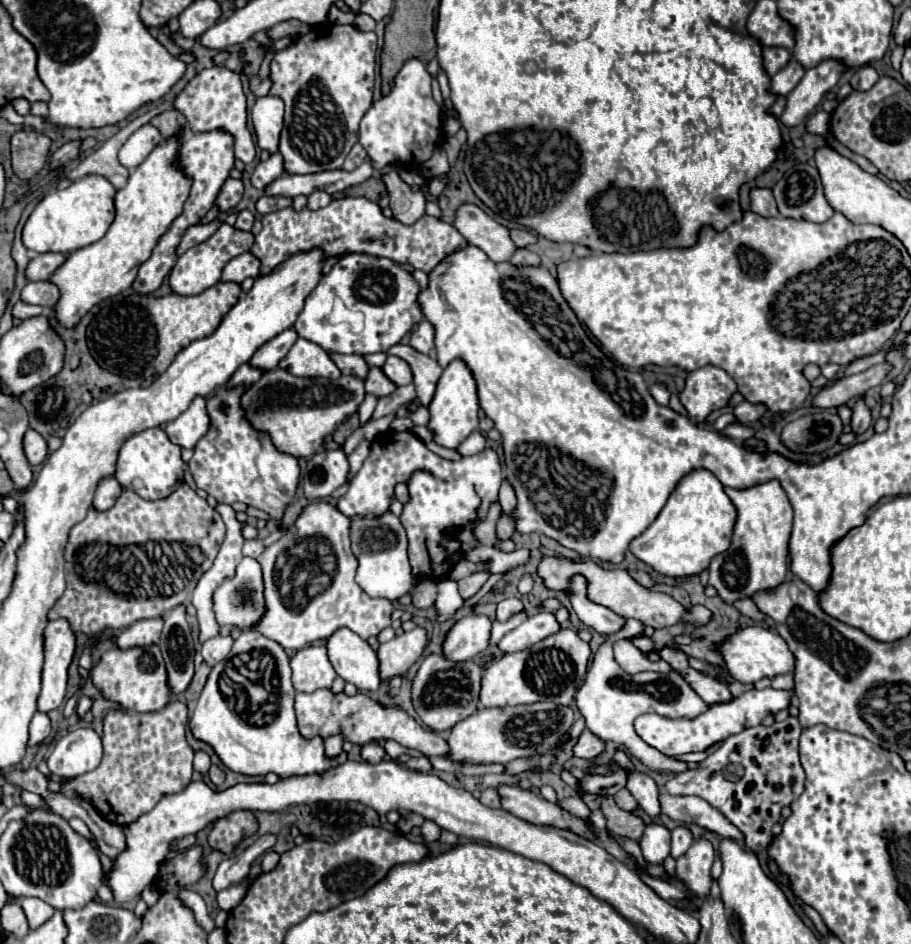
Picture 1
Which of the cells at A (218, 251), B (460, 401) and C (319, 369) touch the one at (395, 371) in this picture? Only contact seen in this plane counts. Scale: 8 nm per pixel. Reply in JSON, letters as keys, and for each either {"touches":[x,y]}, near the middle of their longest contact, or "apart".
{"A":"apart","B":"apart","C":"apart"}

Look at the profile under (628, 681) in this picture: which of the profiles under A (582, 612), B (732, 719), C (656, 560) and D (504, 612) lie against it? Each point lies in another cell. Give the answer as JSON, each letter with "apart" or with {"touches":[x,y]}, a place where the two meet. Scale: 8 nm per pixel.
{"A":{"touches":[620,629]},"B":{"touches":[666,718]},"C":"apart","D":"apart"}

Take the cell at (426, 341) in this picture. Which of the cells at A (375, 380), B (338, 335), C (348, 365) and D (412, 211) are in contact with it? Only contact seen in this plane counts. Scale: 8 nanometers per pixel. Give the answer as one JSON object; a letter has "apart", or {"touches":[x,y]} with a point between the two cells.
{"A":"apart","B":{"touches":[417,324]},"C":"apart","D":"apart"}

